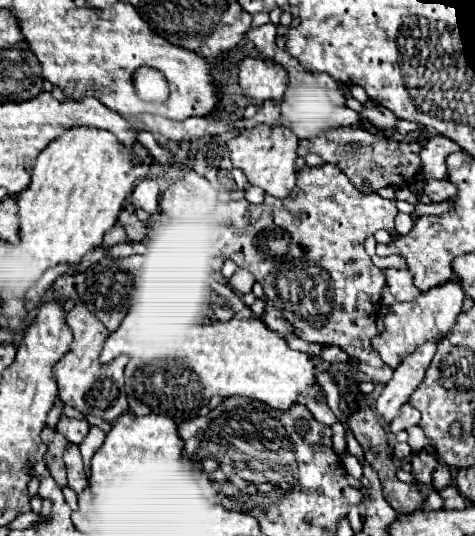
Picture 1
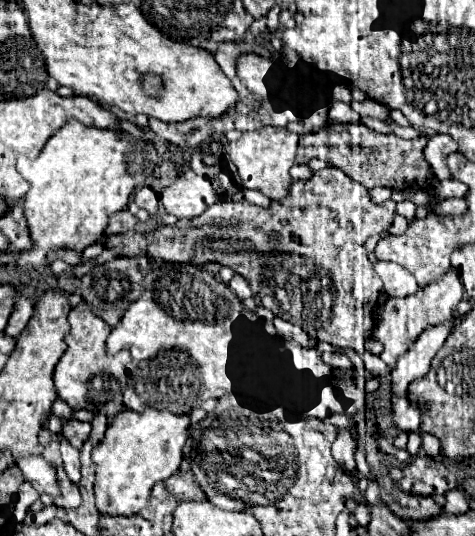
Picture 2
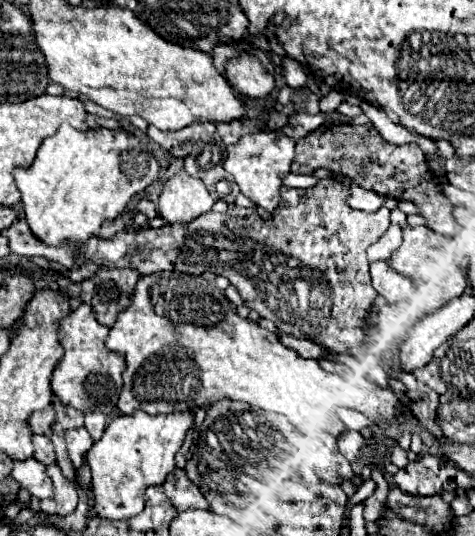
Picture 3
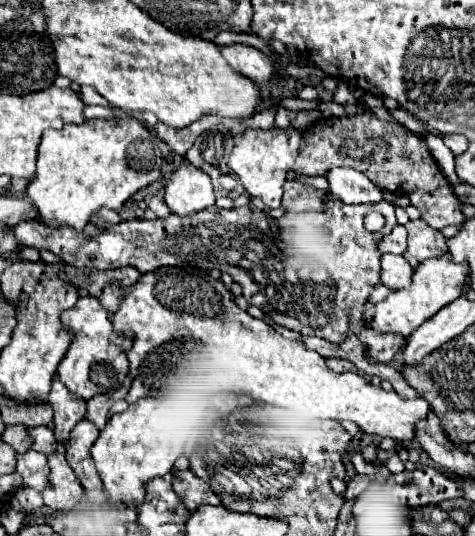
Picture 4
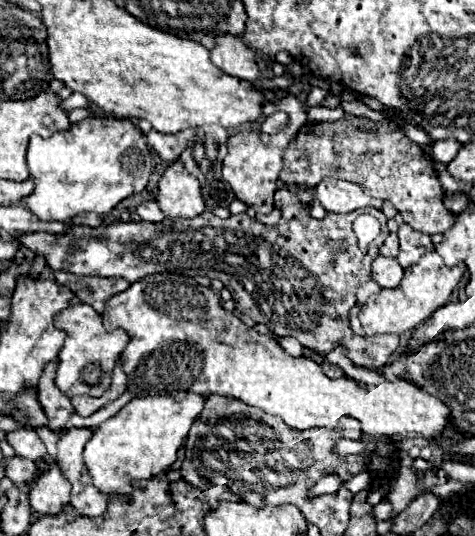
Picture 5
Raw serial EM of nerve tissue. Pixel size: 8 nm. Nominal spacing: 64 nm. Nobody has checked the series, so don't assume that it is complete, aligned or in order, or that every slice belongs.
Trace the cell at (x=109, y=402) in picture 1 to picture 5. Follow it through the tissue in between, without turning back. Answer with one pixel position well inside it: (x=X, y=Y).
(x=86, y=362)

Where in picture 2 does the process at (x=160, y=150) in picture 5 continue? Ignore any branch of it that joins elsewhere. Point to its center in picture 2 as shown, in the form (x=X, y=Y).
(x=188, y=135)

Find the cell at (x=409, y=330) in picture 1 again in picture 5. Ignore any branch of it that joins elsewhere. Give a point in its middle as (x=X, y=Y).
(x=427, y=285)

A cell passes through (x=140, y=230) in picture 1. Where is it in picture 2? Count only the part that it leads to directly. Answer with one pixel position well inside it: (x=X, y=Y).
(x=124, y=221)

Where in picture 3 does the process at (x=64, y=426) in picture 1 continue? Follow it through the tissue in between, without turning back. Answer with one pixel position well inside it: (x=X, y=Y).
(x=79, y=442)

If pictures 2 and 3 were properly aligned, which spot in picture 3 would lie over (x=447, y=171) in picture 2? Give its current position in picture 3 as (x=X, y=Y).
(x=443, y=177)

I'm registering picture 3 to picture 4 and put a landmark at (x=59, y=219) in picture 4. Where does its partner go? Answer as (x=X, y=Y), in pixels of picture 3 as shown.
(x=55, y=225)

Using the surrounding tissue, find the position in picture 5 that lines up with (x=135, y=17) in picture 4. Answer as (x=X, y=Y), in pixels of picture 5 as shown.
(x=125, y=23)

